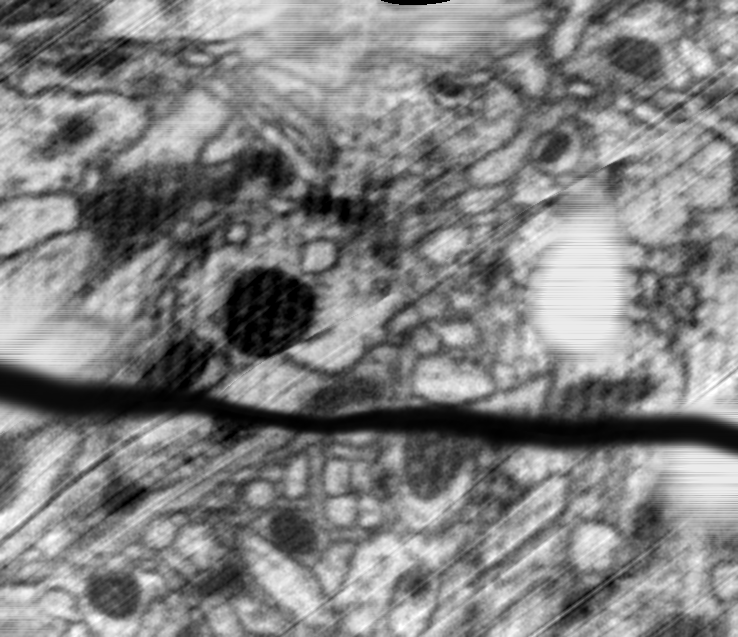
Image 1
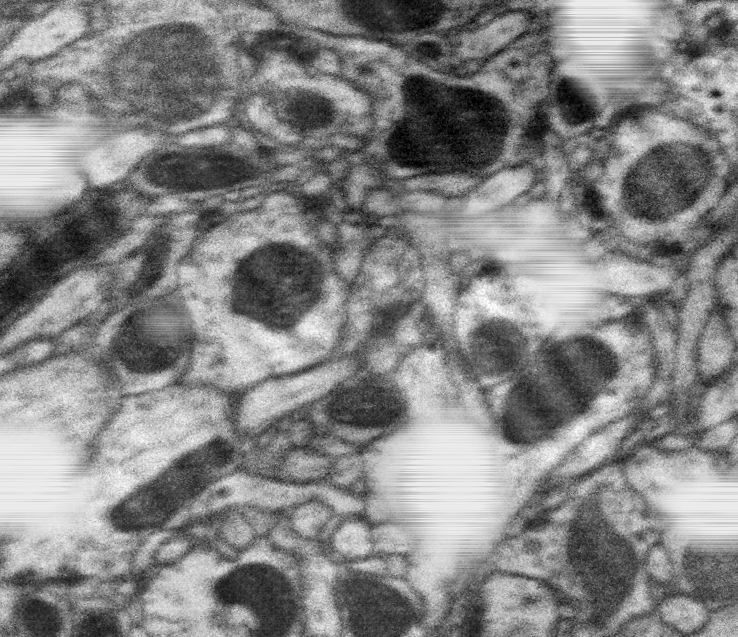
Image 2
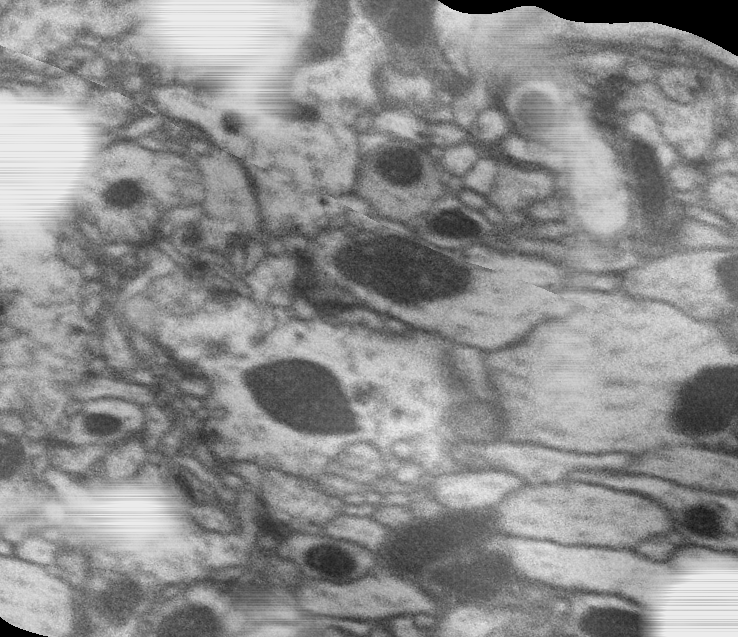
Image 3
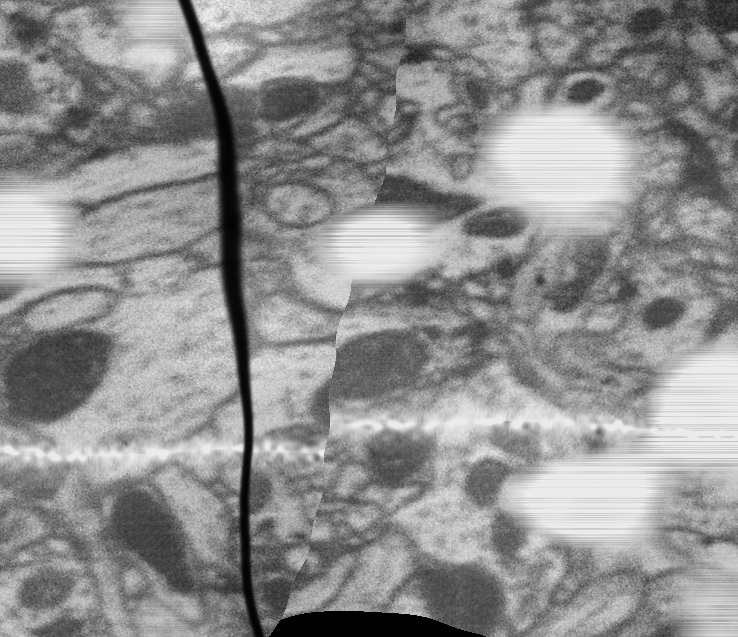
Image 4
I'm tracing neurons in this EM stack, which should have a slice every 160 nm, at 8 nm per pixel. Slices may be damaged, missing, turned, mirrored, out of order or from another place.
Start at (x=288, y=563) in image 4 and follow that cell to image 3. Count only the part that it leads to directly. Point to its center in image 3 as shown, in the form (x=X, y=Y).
(x=489, y=125)

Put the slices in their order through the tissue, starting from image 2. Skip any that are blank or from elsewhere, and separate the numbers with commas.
2, 1, 3, 4

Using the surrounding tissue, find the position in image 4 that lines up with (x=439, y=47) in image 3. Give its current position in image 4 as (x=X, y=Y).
(x=405, y=583)

